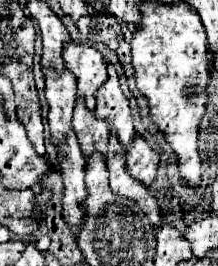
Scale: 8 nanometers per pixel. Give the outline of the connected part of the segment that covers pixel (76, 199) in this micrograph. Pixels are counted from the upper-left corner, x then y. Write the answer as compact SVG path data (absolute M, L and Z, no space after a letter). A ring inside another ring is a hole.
M70 131L70 159L66 163L58 163L60 173L62 173L62 183L64 183L64 199L62 199L62 217L76 235L80 231L80 225L84 223L86 209L86 185L84 185L84 167L86 161L82 159L82 151L78 147L76 135Z

